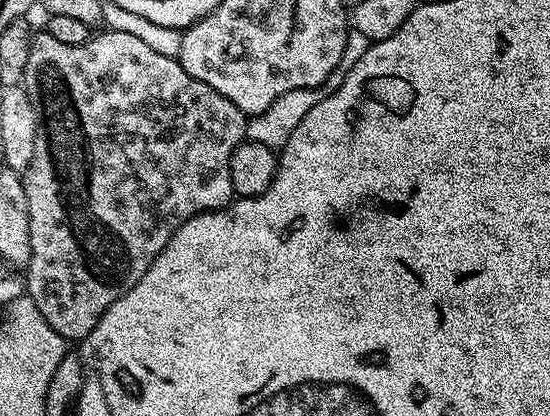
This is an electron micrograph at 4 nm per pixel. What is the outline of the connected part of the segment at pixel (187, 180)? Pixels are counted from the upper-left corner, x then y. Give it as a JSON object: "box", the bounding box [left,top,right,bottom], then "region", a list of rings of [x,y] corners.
{"box":[23,29,246,340],"region":[[[105,29],[104,34],[89,37],[86,44],[62,44],[54,40],[46,32],[33,33],[30,44],[30,60],[26,60],[23,88],[30,96],[34,108],[38,112],[38,140],[34,140],[34,158],[30,160],[28,169],[23,171],[26,200],[30,203],[30,264],[26,268],[28,274],[27,297],[34,300],[38,312],[66,340],[79,340],[94,332],[94,324],[154,264],[158,252],[166,248],[166,244],[174,236],[174,232],[186,220],[195,214],[205,214],[207,210],[223,210],[233,201],[232,181],[230,180],[230,156],[234,148],[245,141],[246,116],[222,92],[214,92],[210,84],[202,84],[202,80],[194,80],[182,68],[179,57],[171,58],[154,52],[145,41],[130,36],[127,32]]]}

